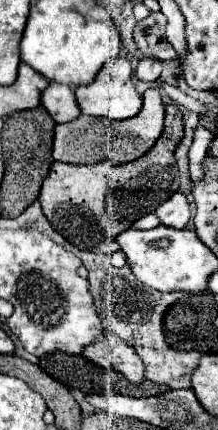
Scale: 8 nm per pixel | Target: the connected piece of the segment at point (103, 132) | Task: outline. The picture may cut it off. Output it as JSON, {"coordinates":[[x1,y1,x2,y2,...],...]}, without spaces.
{"coordinates":[[150,88,142,96,144,104,140,114,136,114,130,120,106,120,98,116,78,116,72,122,66,124,56,124,54,130,54,148,52,156,58,162,68,162,68,164,94,164,98,160,110,160,114,164,126,164,150,150,158,136,162,134,164,128,164,102,158,92,158,88]]}

